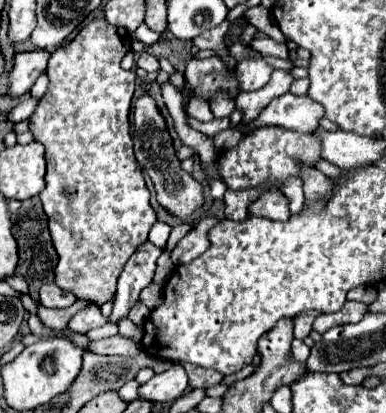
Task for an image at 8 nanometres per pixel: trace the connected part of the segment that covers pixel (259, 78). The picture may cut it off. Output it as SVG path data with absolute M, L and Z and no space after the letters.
M244 57L238 61L234 69L236 81L240 81L240 93L242 91L256 91L262 89L270 79L270 63L258 57Z

